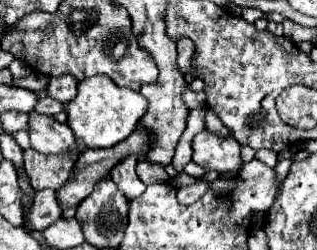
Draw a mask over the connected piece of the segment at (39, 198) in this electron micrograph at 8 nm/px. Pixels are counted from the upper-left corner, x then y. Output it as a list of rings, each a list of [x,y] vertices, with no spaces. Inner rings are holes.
[[[45,189],[45,191],[37,191],[25,221],[29,223],[29,231],[43,231],[59,217],[61,217],[61,207],[55,199],[55,191]]]

